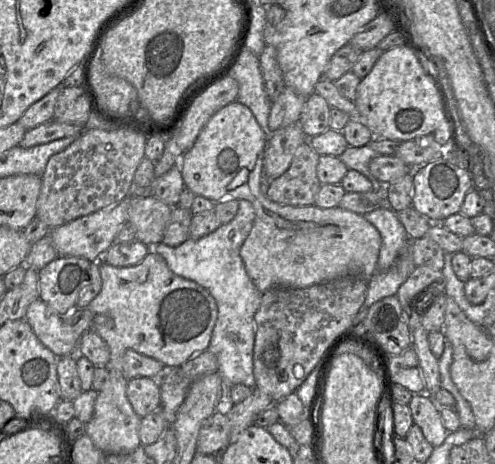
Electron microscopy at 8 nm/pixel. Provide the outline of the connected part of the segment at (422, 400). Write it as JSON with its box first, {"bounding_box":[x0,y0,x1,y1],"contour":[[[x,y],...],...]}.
{"bounding_box":[408,393,448,448],"contour":[[[427,393],[414,394],[408,404],[414,424],[418,425],[424,437],[435,448],[440,446],[448,435],[437,407]]]}

